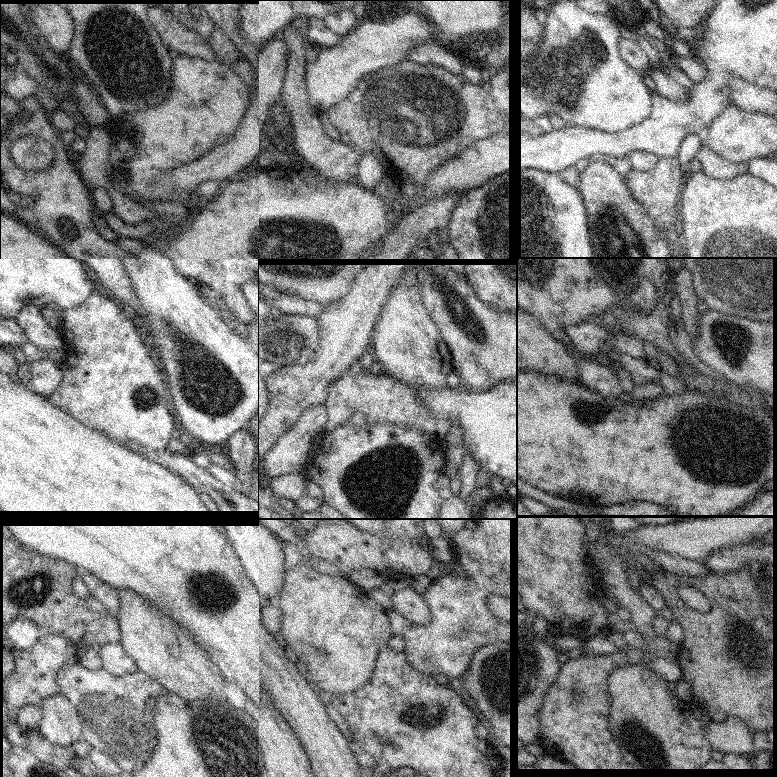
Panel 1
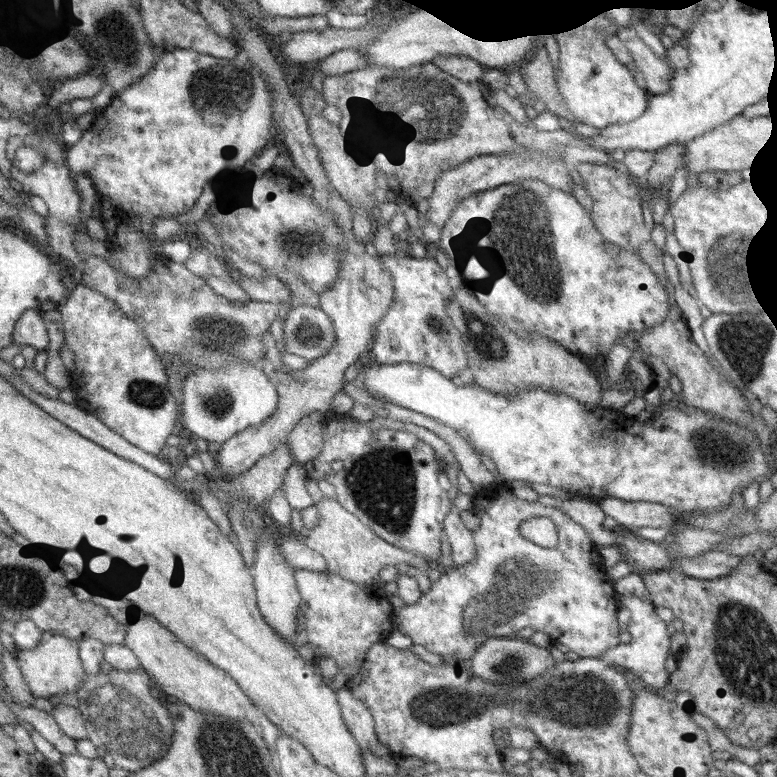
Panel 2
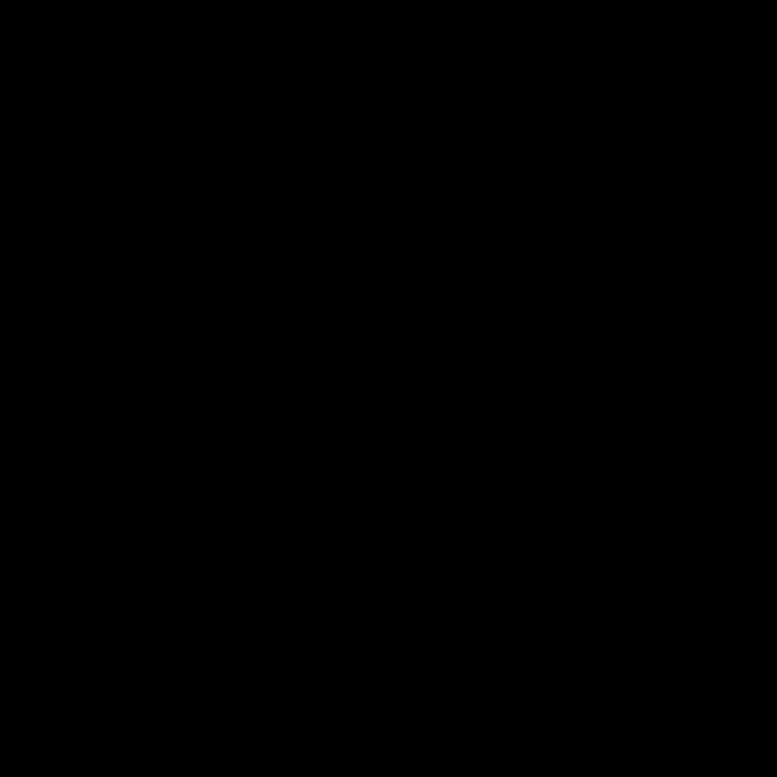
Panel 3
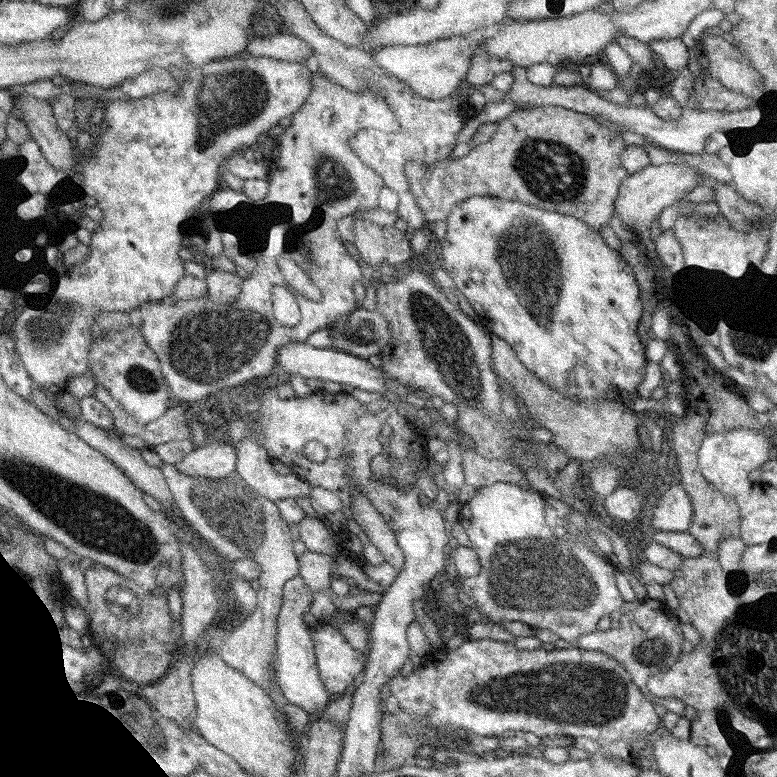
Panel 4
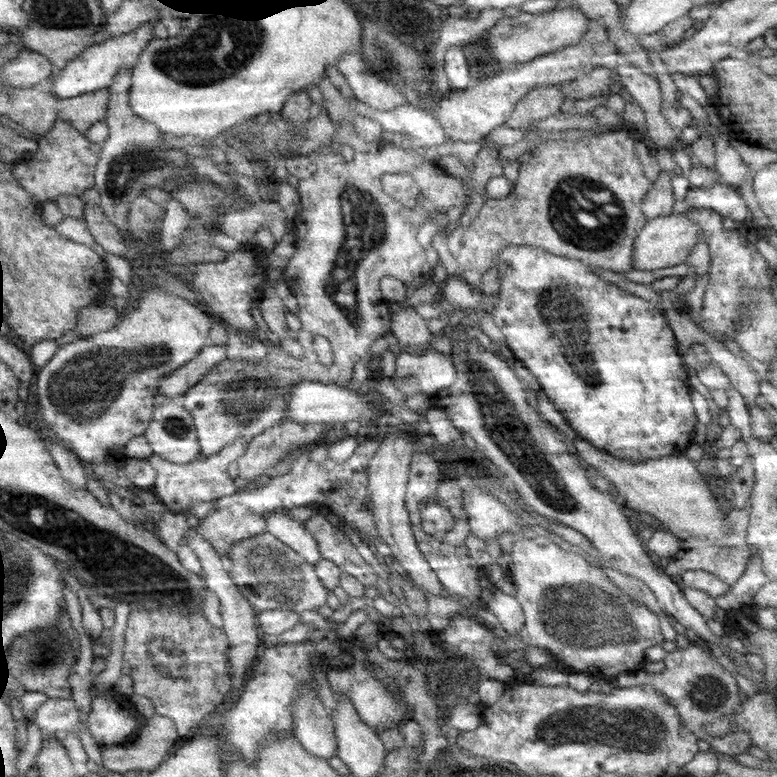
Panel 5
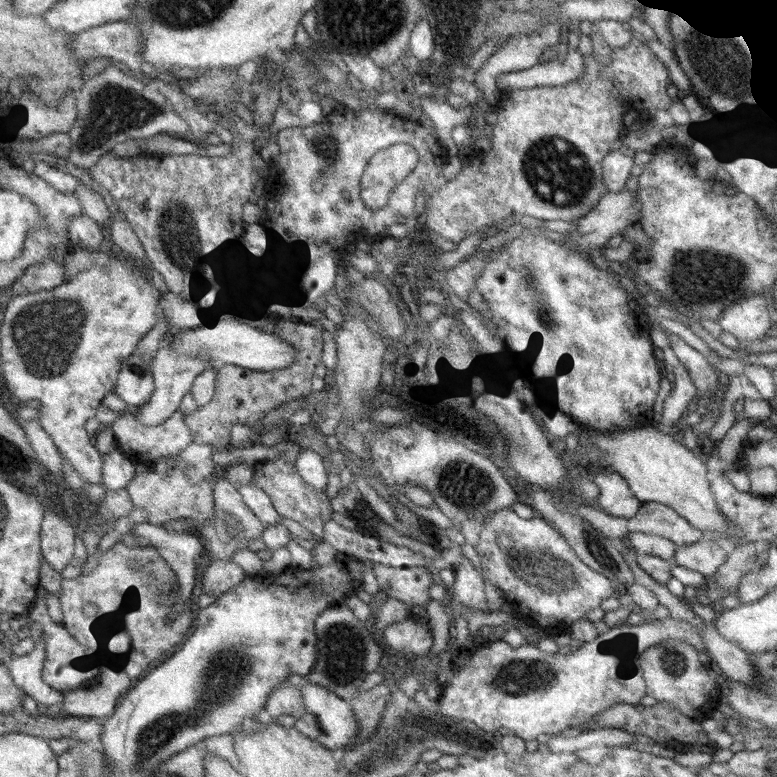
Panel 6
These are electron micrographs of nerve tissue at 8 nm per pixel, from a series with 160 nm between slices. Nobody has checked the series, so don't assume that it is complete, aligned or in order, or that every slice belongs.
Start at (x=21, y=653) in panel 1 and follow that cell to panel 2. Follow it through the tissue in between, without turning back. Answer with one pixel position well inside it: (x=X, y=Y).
(x=55, y=668)

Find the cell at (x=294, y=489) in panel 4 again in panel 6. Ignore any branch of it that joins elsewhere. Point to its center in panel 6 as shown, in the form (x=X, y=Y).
(x=255, y=498)

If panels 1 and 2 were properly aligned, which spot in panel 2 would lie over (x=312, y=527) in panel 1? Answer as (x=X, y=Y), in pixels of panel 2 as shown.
(x=321, y=526)

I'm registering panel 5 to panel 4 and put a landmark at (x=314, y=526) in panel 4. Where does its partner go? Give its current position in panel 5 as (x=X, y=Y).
(x=356, y=575)

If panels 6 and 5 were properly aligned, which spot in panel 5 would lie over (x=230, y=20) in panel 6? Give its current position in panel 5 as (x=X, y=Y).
(x=257, y=72)

